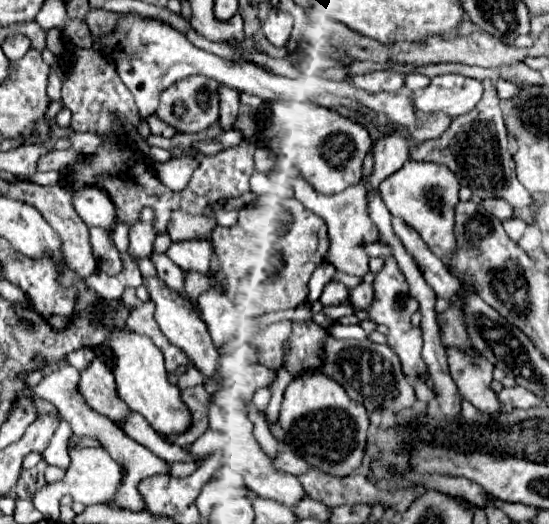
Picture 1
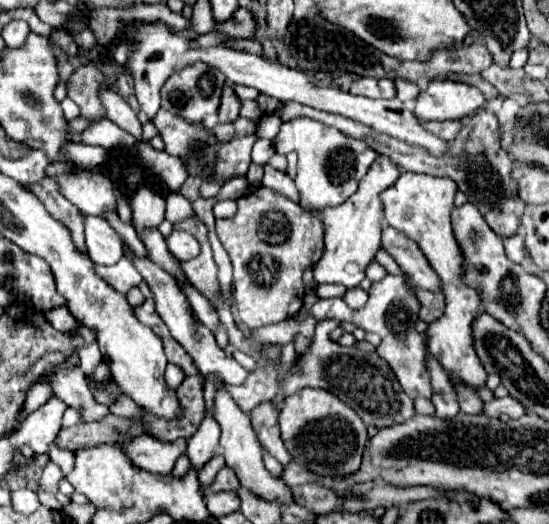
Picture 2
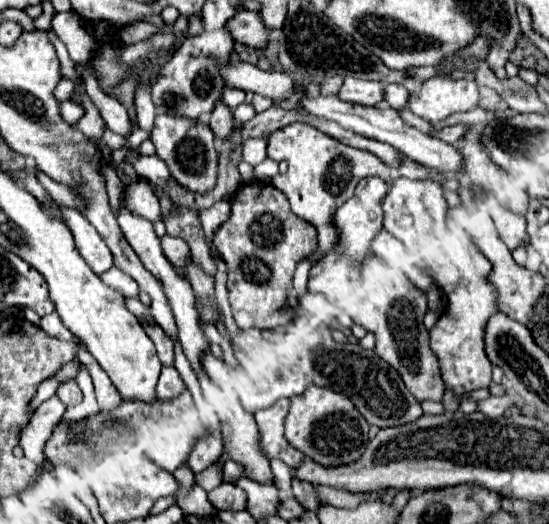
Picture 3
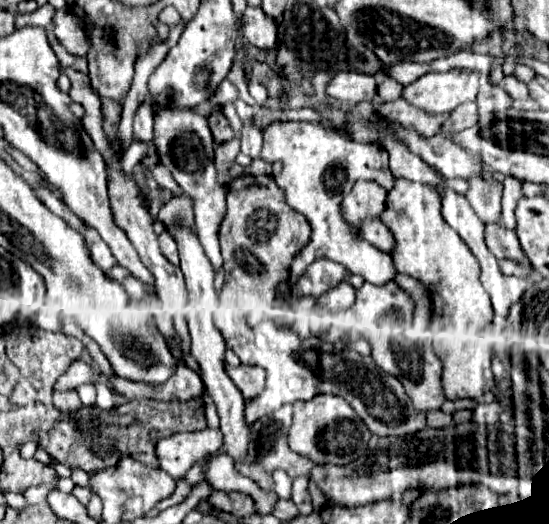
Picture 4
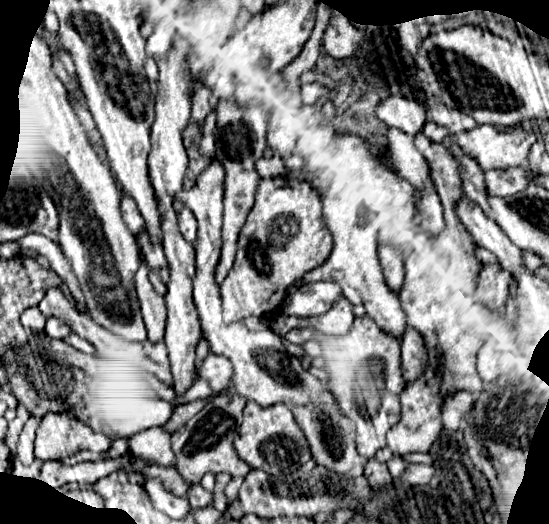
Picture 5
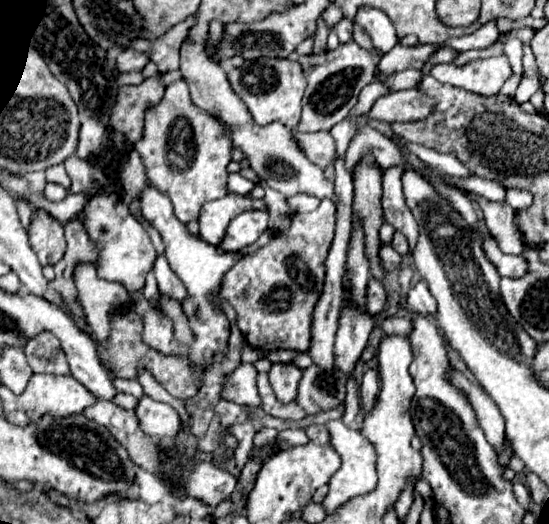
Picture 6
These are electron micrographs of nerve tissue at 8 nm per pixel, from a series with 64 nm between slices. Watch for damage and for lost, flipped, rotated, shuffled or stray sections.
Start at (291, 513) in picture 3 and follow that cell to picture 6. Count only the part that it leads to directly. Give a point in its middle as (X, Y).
(343, 29)

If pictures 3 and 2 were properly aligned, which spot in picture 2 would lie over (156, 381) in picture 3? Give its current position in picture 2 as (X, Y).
(161, 377)

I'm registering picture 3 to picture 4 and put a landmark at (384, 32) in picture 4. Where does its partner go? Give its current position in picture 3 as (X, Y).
(386, 37)

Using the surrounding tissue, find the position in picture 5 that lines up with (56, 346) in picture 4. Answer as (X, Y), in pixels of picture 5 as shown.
(39, 275)

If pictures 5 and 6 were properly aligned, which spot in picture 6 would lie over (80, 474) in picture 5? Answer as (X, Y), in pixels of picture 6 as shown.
(460, 41)

